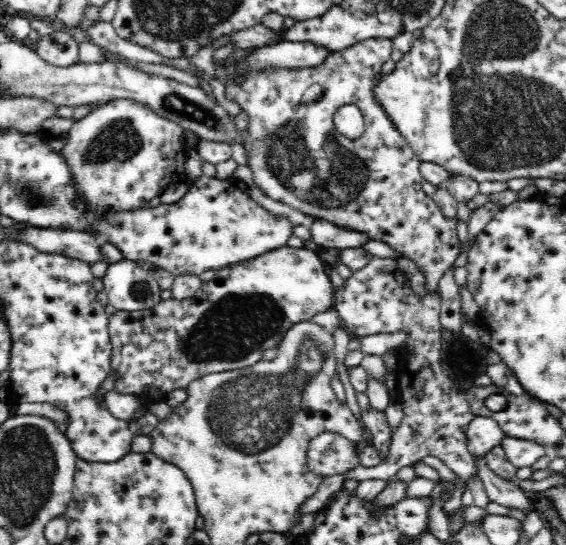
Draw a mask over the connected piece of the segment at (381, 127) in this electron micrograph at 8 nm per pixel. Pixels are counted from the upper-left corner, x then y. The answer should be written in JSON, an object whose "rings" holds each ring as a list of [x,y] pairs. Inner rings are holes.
{"rings":[[[366,38],[344,50],[330,52],[318,66],[296,70],[274,69],[250,75],[237,85],[226,85],[225,96],[238,102],[241,110],[250,116],[245,154],[254,173],[254,182],[264,195],[288,204],[307,214],[310,219],[328,219],[338,226],[360,231],[372,241],[390,245],[412,258],[424,270],[426,290],[439,292],[440,276],[446,270],[455,268],[454,261],[460,254],[457,220],[444,217],[434,200],[423,192],[422,162],[374,99],[372,88],[380,78],[382,64],[390,60],[392,50],[390,39]],[[345,104],[358,106],[365,120],[363,135],[356,140],[346,138],[334,128],[334,113]]]}

